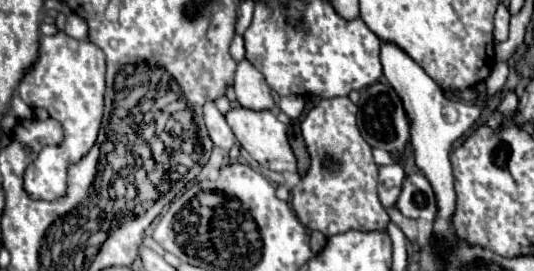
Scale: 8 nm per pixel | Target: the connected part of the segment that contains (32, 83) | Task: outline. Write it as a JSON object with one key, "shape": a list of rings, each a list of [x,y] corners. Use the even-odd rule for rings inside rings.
{"shape":[[[63,31],[53,37],[39,35],[37,61],[17,85],[19,97],[29,107],[43,107],[63,125],[65,141],[59,147],[43,147],[23,175],[23,189],[35,201],[55,201],[67,193],[67,167],[79,161],[93,147],[103,117],[105,55],[89,39],[79,41]]]}

